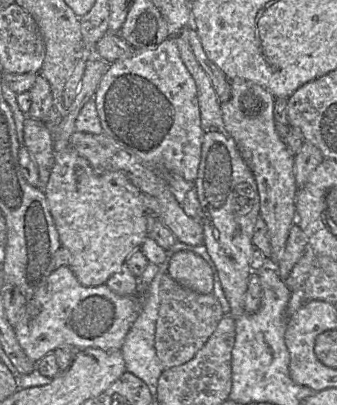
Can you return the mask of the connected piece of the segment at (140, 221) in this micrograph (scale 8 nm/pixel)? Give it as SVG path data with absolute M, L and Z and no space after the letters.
M70 146L54 151L54 163L48 181L43 188L60 243L71 254L70 268L79 283L85 287L106 284L108 279L125 263L127 257L139 249L148 236L146 214L141 192L118 171L97 171Z

